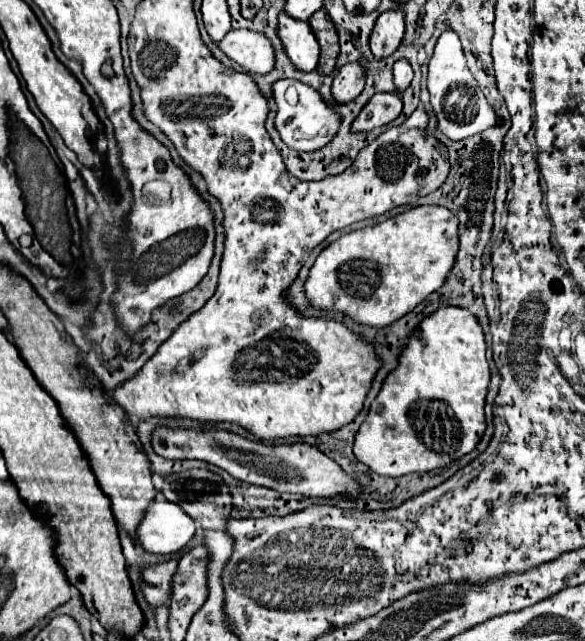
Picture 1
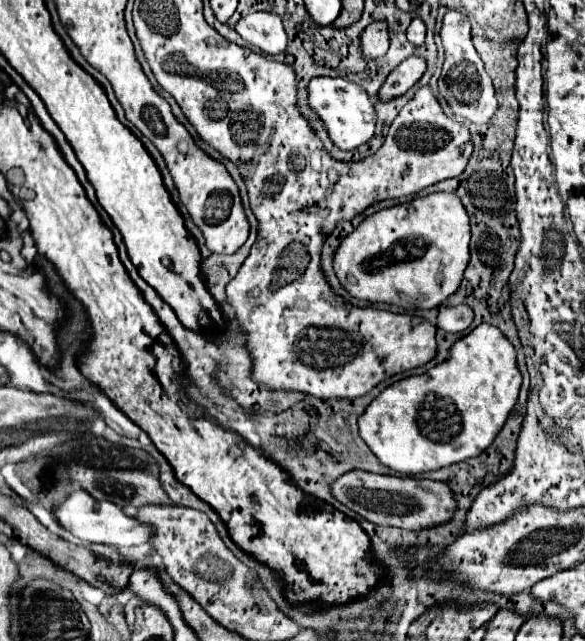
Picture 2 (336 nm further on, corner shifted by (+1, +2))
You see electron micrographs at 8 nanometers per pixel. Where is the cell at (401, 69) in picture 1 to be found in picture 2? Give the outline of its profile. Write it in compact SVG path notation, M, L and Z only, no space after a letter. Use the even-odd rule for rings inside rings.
M415 17L407 29L407 37L413 45L423 45L425 43L425 33L427 33L427 27L423 23L421 17Z

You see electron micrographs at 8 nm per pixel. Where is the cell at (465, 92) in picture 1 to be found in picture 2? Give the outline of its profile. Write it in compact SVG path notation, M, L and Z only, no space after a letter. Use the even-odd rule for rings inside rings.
M447 11L443 19L441 39L445 47L445 63L439 77L439 93L447 99L455 117L467 119L471 123L487 123L497 111L497 99L495 99L491 77L487 75L483 61L473 47L469 19L459 11Z

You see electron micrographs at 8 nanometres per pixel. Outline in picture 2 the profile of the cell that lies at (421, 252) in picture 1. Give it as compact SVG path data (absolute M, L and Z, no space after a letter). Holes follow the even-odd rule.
M431 193L369 215L341 241L333 259L333 269L341 285L357 299L397 305L403 309L433 309L443 305L447 297L459 289L463 271L469 263L469 239L469 215L459 197L455 193Z

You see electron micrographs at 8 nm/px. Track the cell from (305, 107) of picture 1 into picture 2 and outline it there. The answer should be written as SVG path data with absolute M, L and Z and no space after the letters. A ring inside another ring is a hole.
M315 77L315 79L311 79L309 105L321 115L333 143L345 151L357 149L359 145L367 143L375 133L377 113L375 113L373 101L369 99L367 91L361 85L345 81L343 77Z

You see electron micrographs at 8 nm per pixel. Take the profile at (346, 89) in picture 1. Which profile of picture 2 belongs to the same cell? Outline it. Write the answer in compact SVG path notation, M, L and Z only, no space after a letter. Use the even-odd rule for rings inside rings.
M373 21L361 35L361 51L367 57L381 57L389 49L389 33L385 21Z

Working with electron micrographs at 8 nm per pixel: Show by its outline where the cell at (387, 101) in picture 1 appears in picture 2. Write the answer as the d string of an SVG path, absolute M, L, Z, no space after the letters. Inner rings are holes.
M407 57L405 61L401 61L401 65L397 65L397 69L393 69L393 73L389 73L387 81L383 83L379 91L381 101L389 101L389 99L403 95L407 89L411 89L421 79L423 73L425 73L425 59Z

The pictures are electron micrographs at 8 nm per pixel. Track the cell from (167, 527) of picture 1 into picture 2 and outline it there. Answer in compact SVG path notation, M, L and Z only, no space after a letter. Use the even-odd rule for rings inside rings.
M83 489L71 491L61 505L53 507L53 513L55 513L57 523L65 531L69 531L73 537L89 541L89 543L101 543L101 545L113 545L113 547L133 547L133 545L147 543L153 537L153 529L149 525L143 525L137 519L127 517L121 507L117 507L109 501L97 503Z

